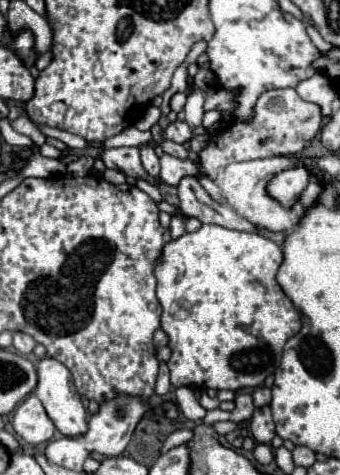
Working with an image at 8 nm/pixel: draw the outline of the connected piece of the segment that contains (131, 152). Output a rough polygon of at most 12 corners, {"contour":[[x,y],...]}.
{"contour":[[139,147],[105,149],[103,163],[131,179],[157,185],[159,179],[143,171]]}

